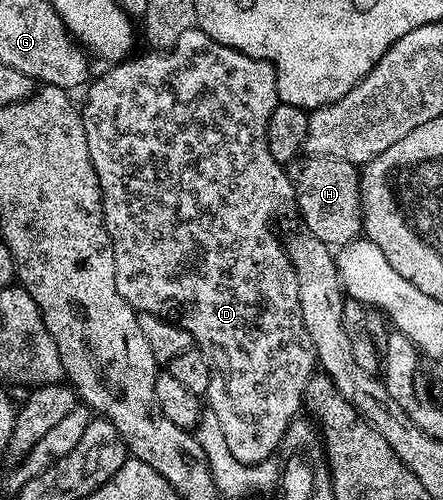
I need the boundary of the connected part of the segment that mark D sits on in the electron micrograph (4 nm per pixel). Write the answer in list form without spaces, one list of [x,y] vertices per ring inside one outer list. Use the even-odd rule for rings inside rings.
[[[197,29],[183,33],[180,41],[176,41],[176,45],[170,50],[150,54],[154,55],[142,55],[139,59],[128,57],[107,66],[110,68],[94,84],[91,82],[85,88],[86,104],[81,104],[80,107],[88,153],[94,172],[98,174],[98,185],[102,189],[102,217],[114,243],[116,289],[120,297],[128,301],[128,305],[138,309],[143,306],[142,283],[167,283],[170,287],[179,283],[174,295],[178,298],[178,311],[182,314],[180,326],[194,338],[197,350],[204,353],[210,366],[210,384],[204,396],[209,414],[214,415],[216,421],[220,421],[224,441],[228,441],[228,449],[232,449],[232,457],[236,457],[236,461],[247,465],[262,465],[273,451],[277,452],[281,448],[286,430],[303,410],[306,386],[316,374],[314,346],[308,329],[304,329],[294,266],[290,264],[290,256],[283,240],[281,243],[270,228],[270,218],[285,203],[294,203],[294,186],[290,183],[287,168],[272,157],[267,139],[270,114],[280,102],[278,74],[274,72],[271,63],[248,57],[228,45],[220,45],[220,41],[212,41],[208,33]]]

